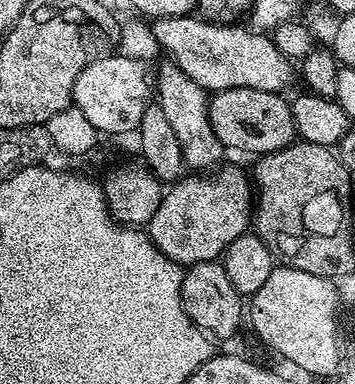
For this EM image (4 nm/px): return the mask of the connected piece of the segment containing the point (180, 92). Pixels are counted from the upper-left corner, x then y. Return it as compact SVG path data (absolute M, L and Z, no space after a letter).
M163 61L160 65L159 77L157 81L154 80L153 85L157 90L159 107L164 110L169 126L174 130L177 142L181 144L184 164L195 173L207 173L218 168L224 162L225 149L221 141L217 141L217 133L213 133L207 90L197 85L193 77L187 77L176 63L170 61Z

